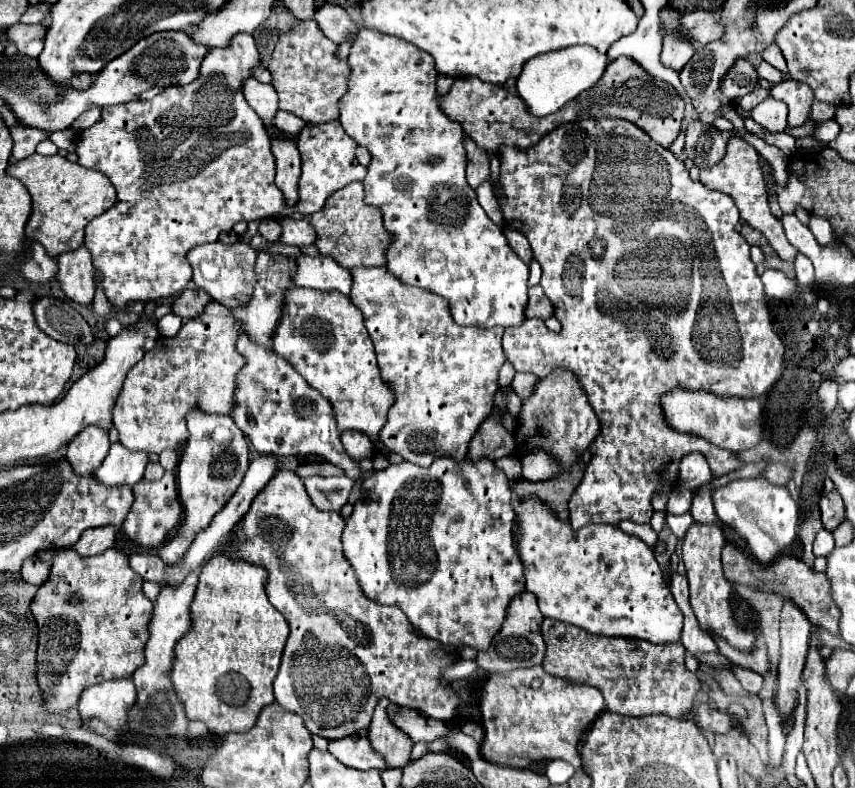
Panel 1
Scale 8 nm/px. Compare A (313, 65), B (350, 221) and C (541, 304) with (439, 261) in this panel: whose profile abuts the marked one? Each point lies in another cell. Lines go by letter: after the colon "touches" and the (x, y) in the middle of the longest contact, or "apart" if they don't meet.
A: touches (346, 89)
B: touches (382, 221)
C: touches (526, 302)

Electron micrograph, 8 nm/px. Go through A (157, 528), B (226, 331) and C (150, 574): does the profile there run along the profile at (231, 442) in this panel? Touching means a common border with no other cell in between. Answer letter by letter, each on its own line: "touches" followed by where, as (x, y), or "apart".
A: touches (181, 508)
B: touches (201, 412)
C: touches (161, 560)

